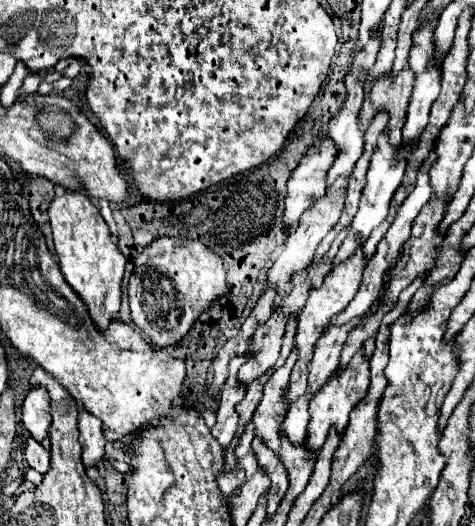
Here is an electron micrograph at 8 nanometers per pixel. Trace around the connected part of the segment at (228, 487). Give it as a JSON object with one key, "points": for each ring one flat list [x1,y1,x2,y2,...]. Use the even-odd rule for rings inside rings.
{"points":[[229,470,229,472,225,472,223,476,219,476,219,486,221,486,221,492,225,494,225,496,229,496,229,494,235,494,237,492,237,488,241,486,241,474,235,474,235,470]]}

